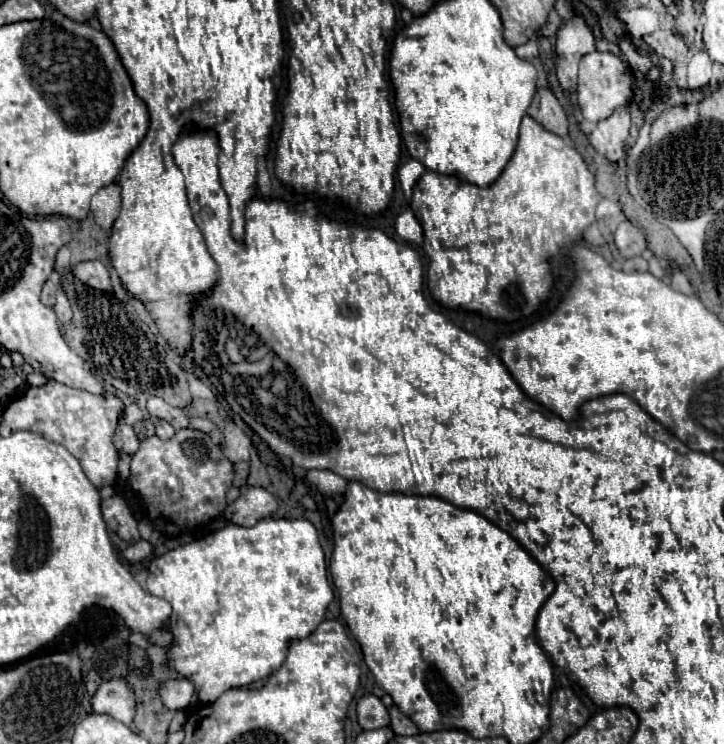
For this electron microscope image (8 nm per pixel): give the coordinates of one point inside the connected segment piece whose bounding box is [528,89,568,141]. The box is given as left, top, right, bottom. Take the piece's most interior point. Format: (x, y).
(545, 109)

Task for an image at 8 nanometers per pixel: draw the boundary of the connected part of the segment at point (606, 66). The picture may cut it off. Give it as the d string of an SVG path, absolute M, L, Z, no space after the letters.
M588 53L580 61L580 73L578 73L578 105L582 111L582 117L590 123L598 123L612 115L612 111L620 105L626 105L632 97L632 73L628 63L624 63L620 57L612 53Z

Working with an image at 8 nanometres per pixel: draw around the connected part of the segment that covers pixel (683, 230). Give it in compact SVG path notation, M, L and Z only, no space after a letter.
M694 217L684 221L670 221L672 233L688 249L698 271L704 271L704 237L706 237L706 217Z

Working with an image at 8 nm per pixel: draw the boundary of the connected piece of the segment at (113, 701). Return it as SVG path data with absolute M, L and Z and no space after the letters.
M110 679L100 683L90 703L94 713L108 713L110 717L116 717L116 721L124 721L124 725L130 725L134 719L136 697L130 693L126 679Z

